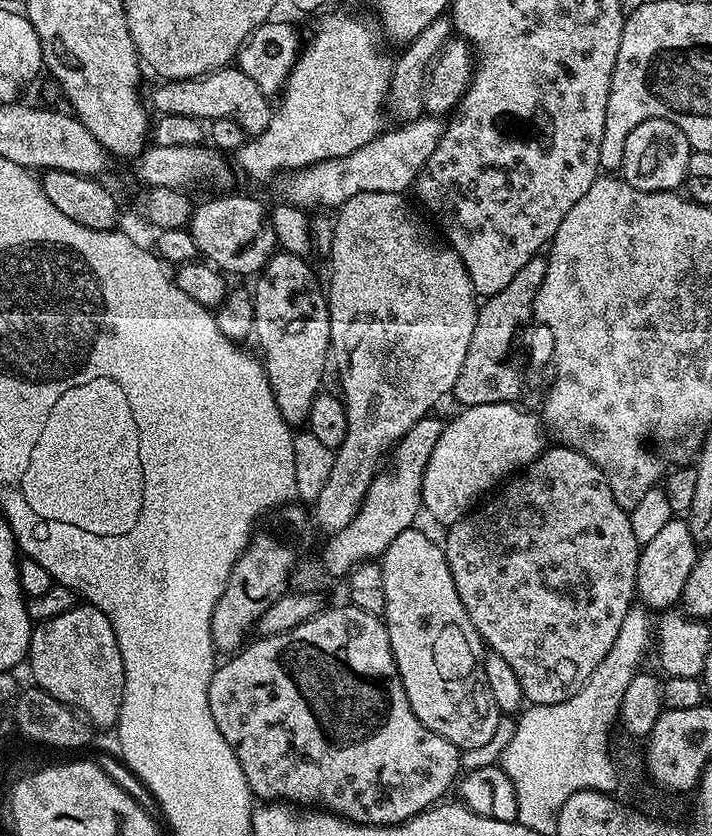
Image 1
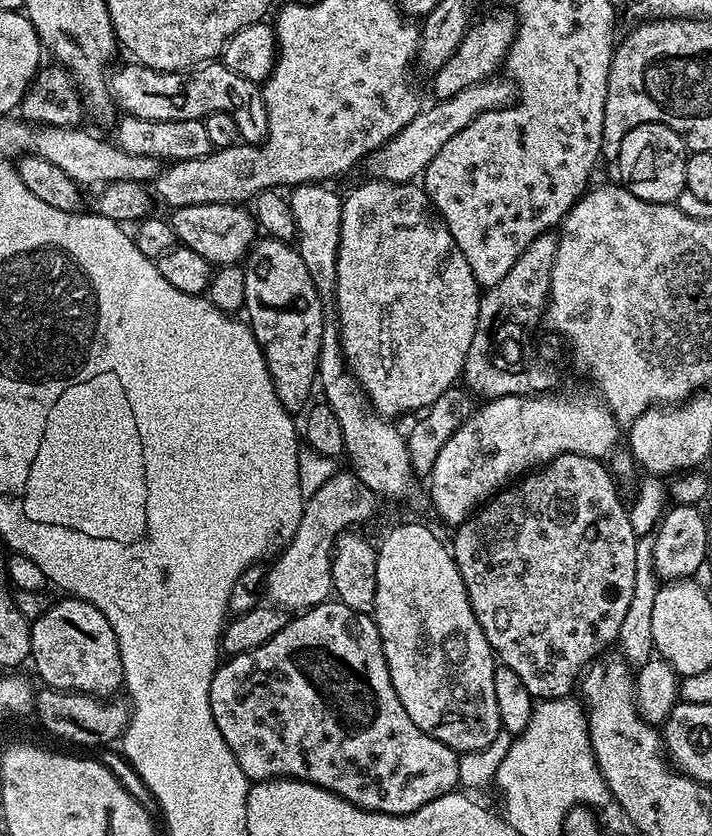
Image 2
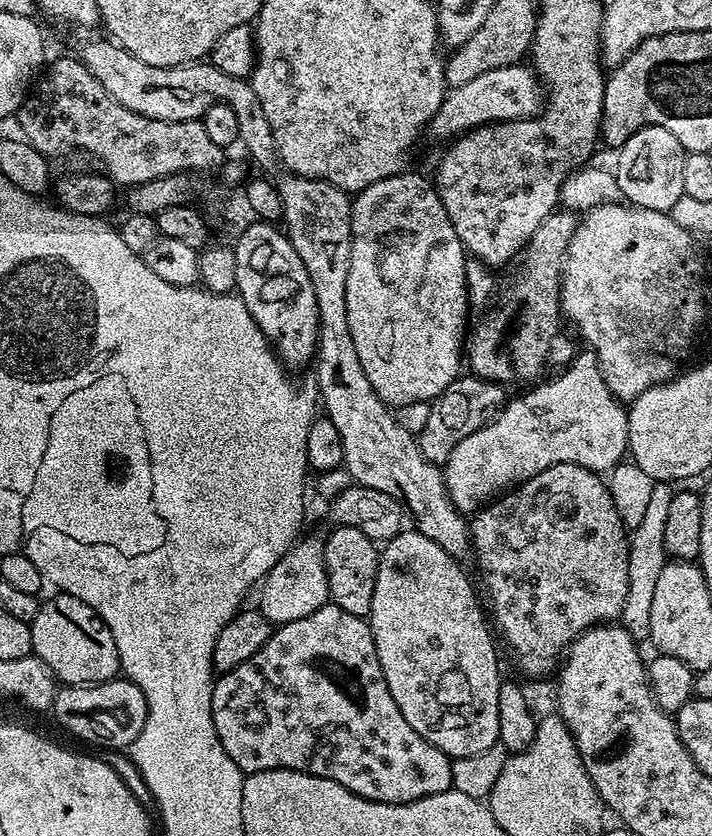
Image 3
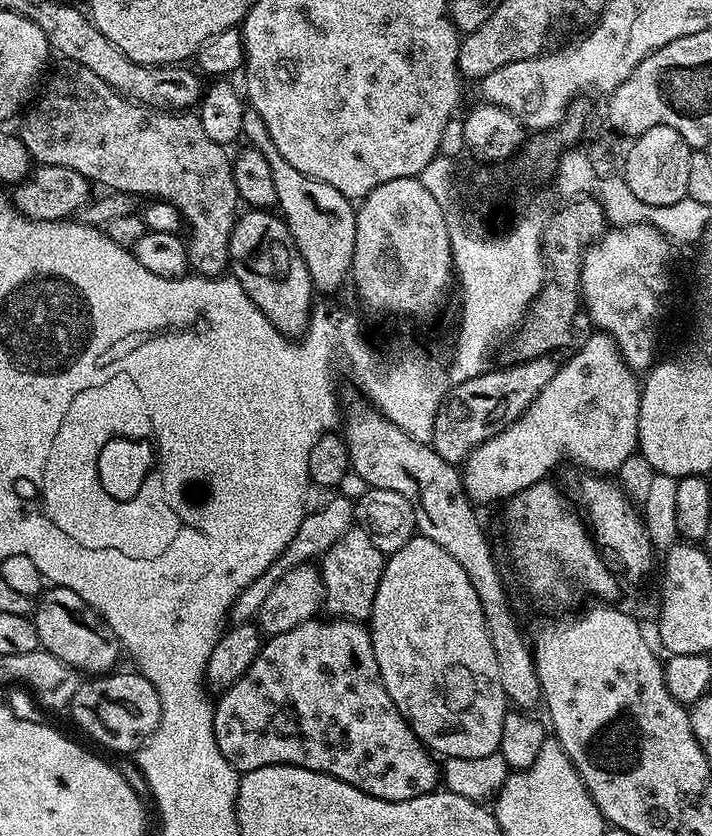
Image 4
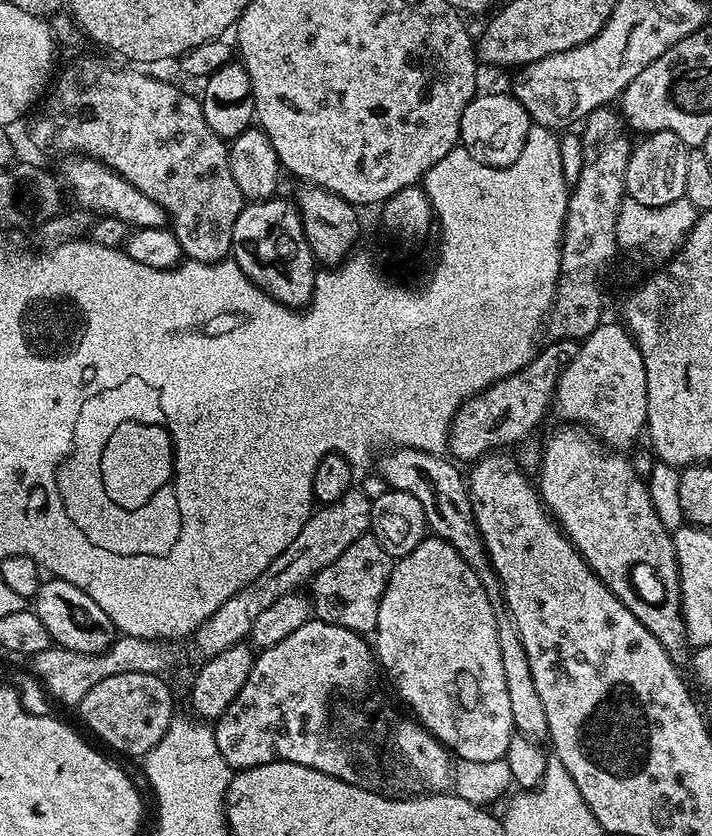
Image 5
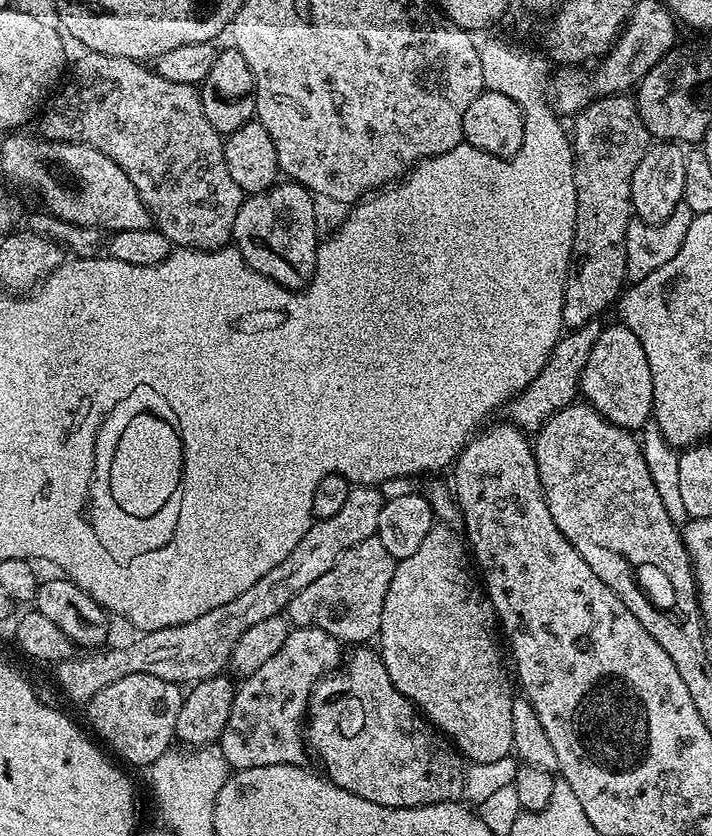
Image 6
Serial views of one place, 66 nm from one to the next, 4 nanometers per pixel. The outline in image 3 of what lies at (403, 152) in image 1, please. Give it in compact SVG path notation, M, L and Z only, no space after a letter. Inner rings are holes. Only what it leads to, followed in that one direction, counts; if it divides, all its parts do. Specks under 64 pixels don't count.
M523 63L502 66L451 89L434 114L430 132L444 140L443 142L448 142L461 134L471 132L473 128L483 128L485 124L506 120L531 120L533 116L540 115L545 103L546 92L542 81L531 67Z

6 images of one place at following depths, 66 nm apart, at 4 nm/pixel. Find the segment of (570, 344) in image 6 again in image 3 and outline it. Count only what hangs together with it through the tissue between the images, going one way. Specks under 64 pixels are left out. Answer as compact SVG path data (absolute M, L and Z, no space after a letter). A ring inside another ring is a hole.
M471 374L461 375L454 382L450 382L447 390L431 401L426 426L422 426L418 434L418 443L425 458L431 464L443 466L450 458L454 446L462 442L462 438L474 434L474 430L486 426L496 417L496 413L506 403L504 392L501 385L481 380L479 376Z

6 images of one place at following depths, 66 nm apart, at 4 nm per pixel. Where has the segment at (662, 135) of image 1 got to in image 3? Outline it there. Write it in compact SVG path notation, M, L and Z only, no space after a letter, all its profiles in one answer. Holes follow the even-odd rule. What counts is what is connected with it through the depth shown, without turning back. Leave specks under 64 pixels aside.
M662 126L643 127L626 140L617 153L614 173L622 197L627 203L646 210L669 213L678 198L682 198L682 169L687 152L678 138Z

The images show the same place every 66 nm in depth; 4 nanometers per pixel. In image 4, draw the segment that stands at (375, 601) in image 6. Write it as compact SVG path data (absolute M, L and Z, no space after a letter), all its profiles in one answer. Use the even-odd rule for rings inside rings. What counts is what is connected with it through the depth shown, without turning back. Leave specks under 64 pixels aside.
M353 526L330 546L330 550L324 553L318 567L320 577L324 580L325 609L329 608L331 615L336 618L364 622L371 617L374 606L374 594L378 594L378 582L382 582L382 570L384 569L385 553L370 542L370 534L359 526Z

